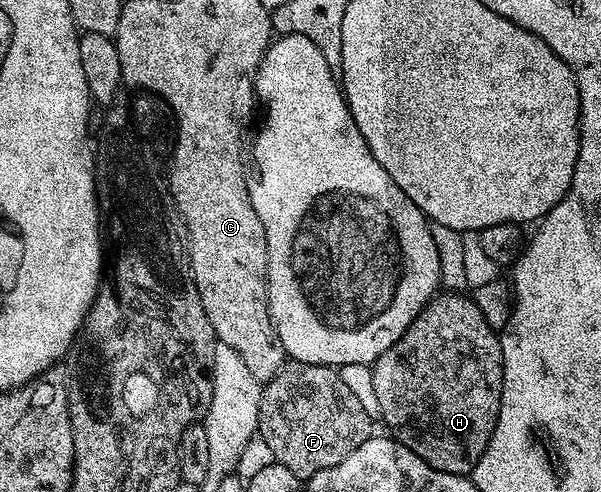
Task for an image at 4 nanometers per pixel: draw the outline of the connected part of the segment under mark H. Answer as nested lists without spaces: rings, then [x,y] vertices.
[[[444,291],[442,294],[432,296],[430,302],[421,310],[421,314],[417,314],[417,318],[409,326],[409,330],[405,330],[405,334],[401,334],[399,341],[393,346],[389,346],[389,350],[385,350],[385,354],[381,354],[381,358],[377,358],[375,363],[370,365],[370,370],[373,374],[375,404],[379,408],[381,420],[387,423],[388,429],[386,428],[386,431],[394,439],[401,441],[409,450],[413,450],[413,454],[417,454],[422,458],[429,467],[448,472],[449,474],[467,476],[474,473],[481,454],[485,454],[485,446],[489,446],[489,438],[495,429],[497,414],[501,406],[503,355],[501,354],[499,338],[500,333],[489,326],[489,322],[481,315],[479,307],[476,306],[474,299],[470,295]]]

